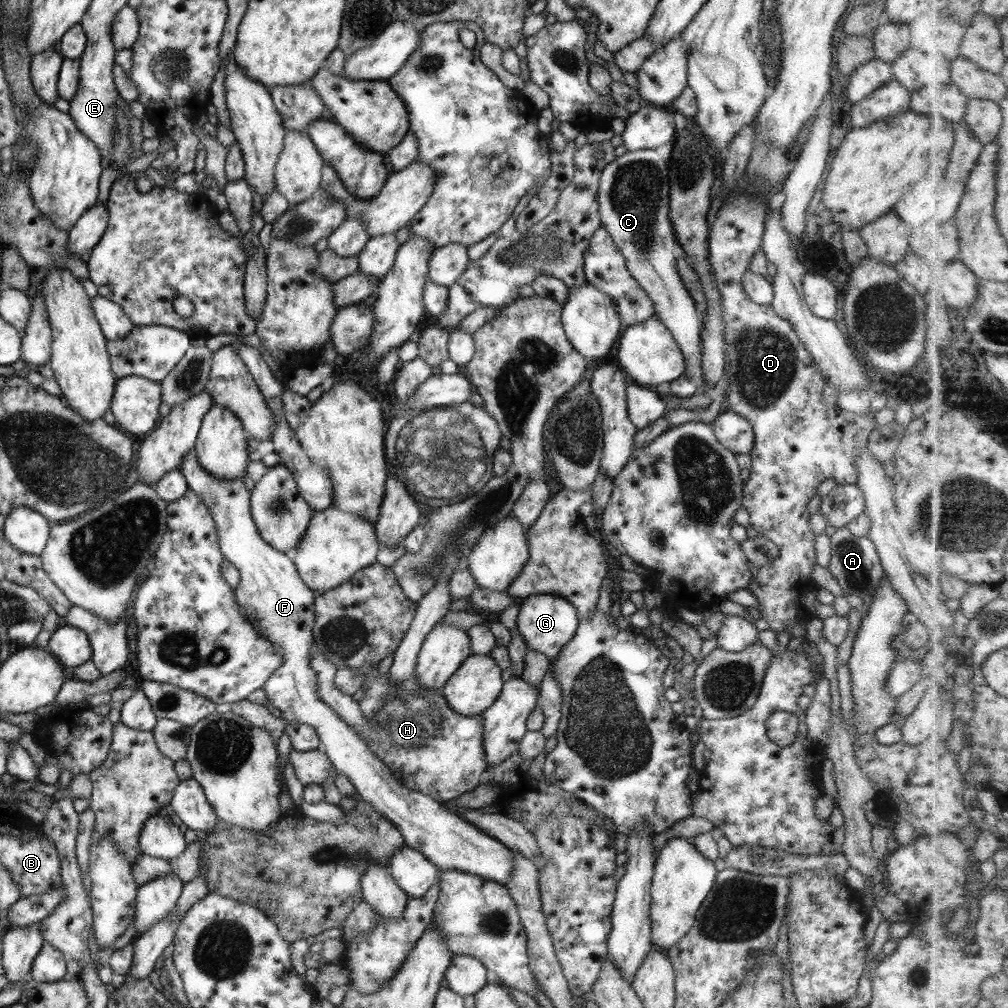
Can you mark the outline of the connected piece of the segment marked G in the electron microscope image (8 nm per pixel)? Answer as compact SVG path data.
M535 593L526 596L519 604L516 616L516 630L521 635L525 648L539 651L551 660L569 642L577 630L578 620L575 607L562 596Z

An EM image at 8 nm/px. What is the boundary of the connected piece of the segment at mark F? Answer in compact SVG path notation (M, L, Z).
M189 450L189 453L185 453L185 455L181 458L180 464L178 464L176 469L181 475L182 478L186 481L187 488L191 490L191 492L195 492L197 496L199 496L202 500L202 503L206 506L207 510L209 511L209 514L211 515L211 518L213 518L213 522L215 524L215 531L216 531L216 540L218 543L219 551L222 554L222 557L229 561L229 563L233 564L235 568L237 568L237 571L239 571L239 584L235 586L233 589L233 599L235 599L235 605L237 605L237 611L247 619L247 623L251 623L253 625L253 629L261 635L261 637L265 637L265 639L269 639L271 641L271 645L279 645L281 647L281 666L277 668L277 670L273 670L274 672L269 676L269 679L265 682L265 685L261 686L261 689L264 691L265 695L267 695L267 700L270 702L275 708L278 708L281 711L280 717L281 721L283 721L283 734L279 736L278 738L278 746L276 747L276 751L278 754L278 760L277 760L277 773L278 773L278 764L281 764L281 767L284 766L287 759L287 754L289 754L289 750L291 750L292 746L290 744L290 741L288 739L288 732L287 729L291 728L291 723L293 719L298 720L300 723L305 723L313 729L315 729L315 733L317 733L317 739L319 739L319 747L323 749L323 752L326 756L326 758L329 760L329 763L332 765L332 768L334 769L335 773L339 773L341 775L345 775L347 779L349 779L349 782L353 785L354 790L356 791L356 798L361 798L363 801L369 803L377 813L383 815L383 818L385 818L386 822L388 824L393 825L399 833L401 833L401 836L403 837L403 842L405 845L409 846L409 848L413 848L413 850L417 850L431 862L431 864L434 864L437 867L437 870L457 870L459 873L464 874L471 874L473 877L483 879L483 880L490 880L490 882L495 882L496 884L503 885L508 882L510 877L512 876L511 870L513 870L513 861L511 861L511 851L509 851L508 848L505 848L503 844L501 844L499 841L491 838L488 834L485 834L481 832L477 827L471 825L471 823L467 823L465 819L455 815L455 813L451 813L451 810L447 811L447 809L443 809L443 807L440 807L440 804L433 800L430 796L418 793L417 791L409 790L405 788L405 786L401 786L401 784L396 780L396 778L391 773L391 770L373 754L368 748L368 746L361 740L361 737L358 734L355 734L353 732L353 729L350 726L347 726L347 723L343 722L341 718L325 704L325 702L321 702L319 700L319 696L317 696L317 685L316 685L316 679L315 679L315 670L311 670L309 668L309 649L311 649L311 643L312 643L312 634L311 634L311 626L313 624L313 602L314 597L313 593L307 586L305 586L305 583L301 581L301 577L299 577L299 573L295 570L295 565L293 564L291 555L287 553L282 553L277 550L271 549L263 540L262 536L259 535L259 532L257 531L257 528L255 527L255 523L253 523L253 517L251 517L251 513L249 513L249 492L250 490L247 490L247 487L245 487L245 483L243 480L227 480L226 482L220 482L220 480L216 480L215 478L212 478L208 472L204 470L200 466L200 463L198 462L198 457L195 454L195 450Z

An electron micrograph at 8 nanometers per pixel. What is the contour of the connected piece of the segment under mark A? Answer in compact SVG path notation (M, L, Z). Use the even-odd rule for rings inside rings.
M847 527L835 529L835 532L830 536L830 562L827 567L841 587L843 596L849 594L859 597L865 594L871 595L877 590L877 584L884 576L871 540L866 536L861 538L853 536Z

